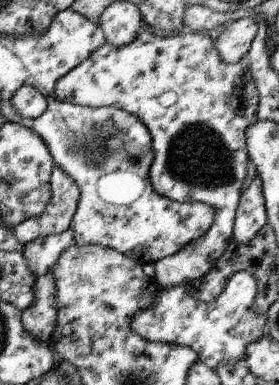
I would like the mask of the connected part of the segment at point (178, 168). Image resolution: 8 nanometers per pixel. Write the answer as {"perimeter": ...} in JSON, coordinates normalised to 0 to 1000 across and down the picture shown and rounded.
{"perimeter":[[[670,78],[634,83],[624,94],[599,91],[581,99],[541,83],[513,83],[477,112],[459,114],[455,122],[434,125],[419,125],[380,109],[369,122],[333,135],[333,143],[319,153],[301,156],[283,171],[244,184],[229,203],[208,216],[204,244],[219,260],[308,278],[412,278],[495,301],[520,319],[520,327],[545,351],[545,387],[556,397],[541,436],[545,486],[573,501],[577,509],[599,512],[602,517],[645,527],[735,527],[756,532],[774,545],[774,571],[742,608],[706,621],[699,634],[663,636],[645,652],[566,675],[556,683],[559,712],[548,719],[577,748],[631,745],[663,740],[667,735],[685,738],[692,727],[713,727],[713,722],[742,714],[763,694],[778,691],[774,681],[789,675],[796,660],[814,649],[814,639],[839,613],[846,551],[853,545],[849,530],[860,530],[860,519],[867,517],[864,488],[871,488],[871,468],[878,468],[878,457],[885,457],[885,426],[892,426],[892,405],[885,405],[889,379],[878,379],[878,345],[892,327],[925,314],[918,294],[925,262],[921,242],[885,145],[864,153],[849,166],[817,169],[792,156],[789,135],[778,135],[771,106],[749,99],[742,88],[692,81],[677,83]]]}

